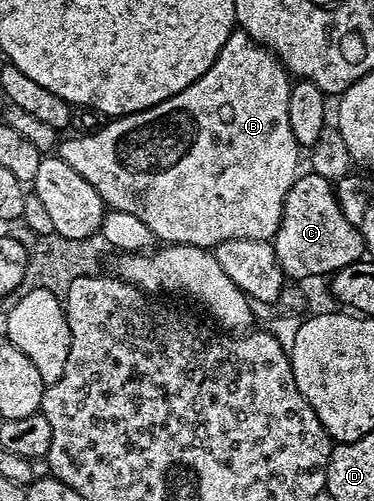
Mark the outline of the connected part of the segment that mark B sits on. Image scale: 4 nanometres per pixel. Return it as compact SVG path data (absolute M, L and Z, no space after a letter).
M235 29L231 37L227 37L227 45L219 49L219 57L215 57L215 65L199 77L183 93L175 93L167 101L163 101L154 107L148 107L145 111L136 111L130 115L119 115L110 118L104 127L92 133L77 133L74 139L62 138L59 143L59 158L67 161L83 181L87 181L95 188L95 193L104 201L106 208L123 213L132 213L151 229L154 240L162 244L182 243L192 247L212 249L223 241L232 239L250 239L251 241L272 240L274 233L279 229L279 221L283 217L283 201L287 201L287 193L291 185L297 180L299 168L297 168L297 151L299 144L295 133L291 133L291 117L287 117L287 101L291 90L291 79L281 62L277 60L273 52L262 47L247 32Z

